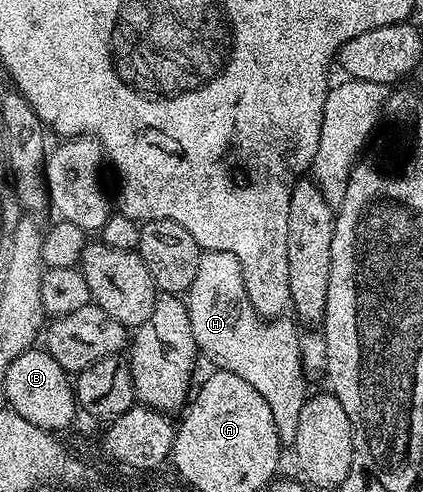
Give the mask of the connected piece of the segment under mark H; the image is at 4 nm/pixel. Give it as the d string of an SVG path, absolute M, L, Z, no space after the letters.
M208 250L200 253L197 276L187 290L185 301L196 351L202 357L204 354L214 369L233 372L233 376L241 376L241 380L253 384L253 388L265 396L269 412L273 412L273 424L277 424L280 443L294 443L297 416L309 397L309 383L301 364L300 331L295 330L296 323L260 318L245 292L241 264L233 252Z

